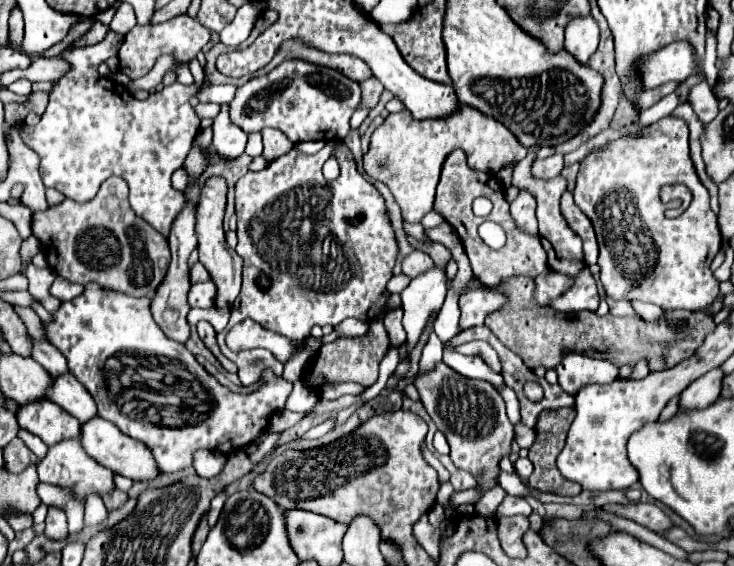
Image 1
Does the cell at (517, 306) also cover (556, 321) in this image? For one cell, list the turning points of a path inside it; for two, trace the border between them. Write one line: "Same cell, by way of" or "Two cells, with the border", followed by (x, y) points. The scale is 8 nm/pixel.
Same cell, by way of (536, 313)

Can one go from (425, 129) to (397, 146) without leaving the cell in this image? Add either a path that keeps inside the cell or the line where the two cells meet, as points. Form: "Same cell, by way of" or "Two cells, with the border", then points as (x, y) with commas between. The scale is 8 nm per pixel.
Same cell, by way of (412, 139)

